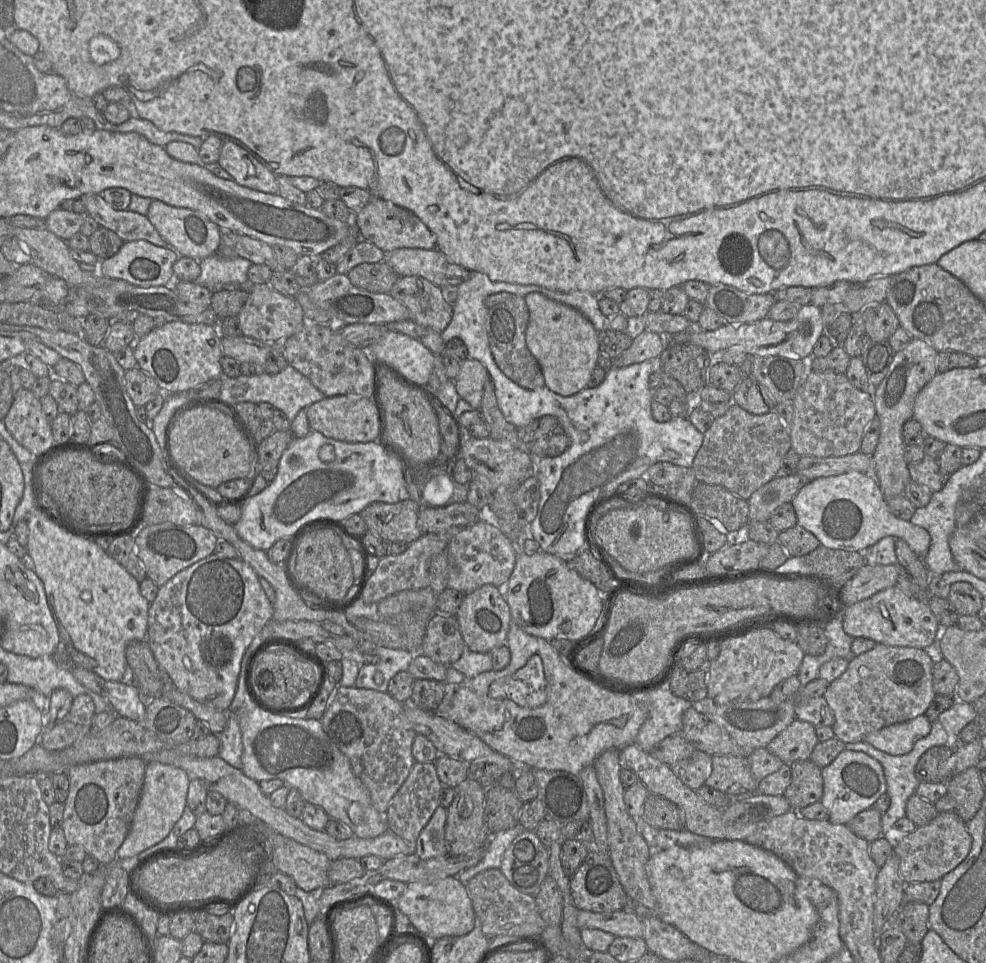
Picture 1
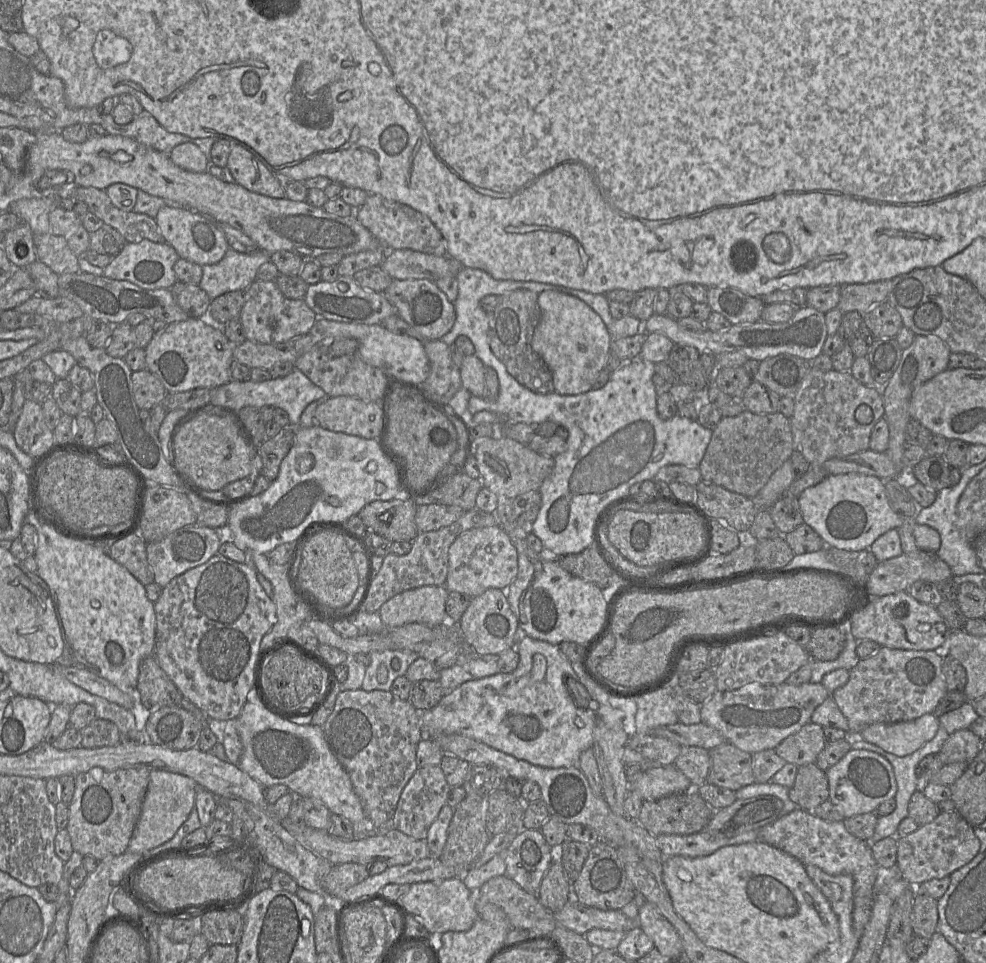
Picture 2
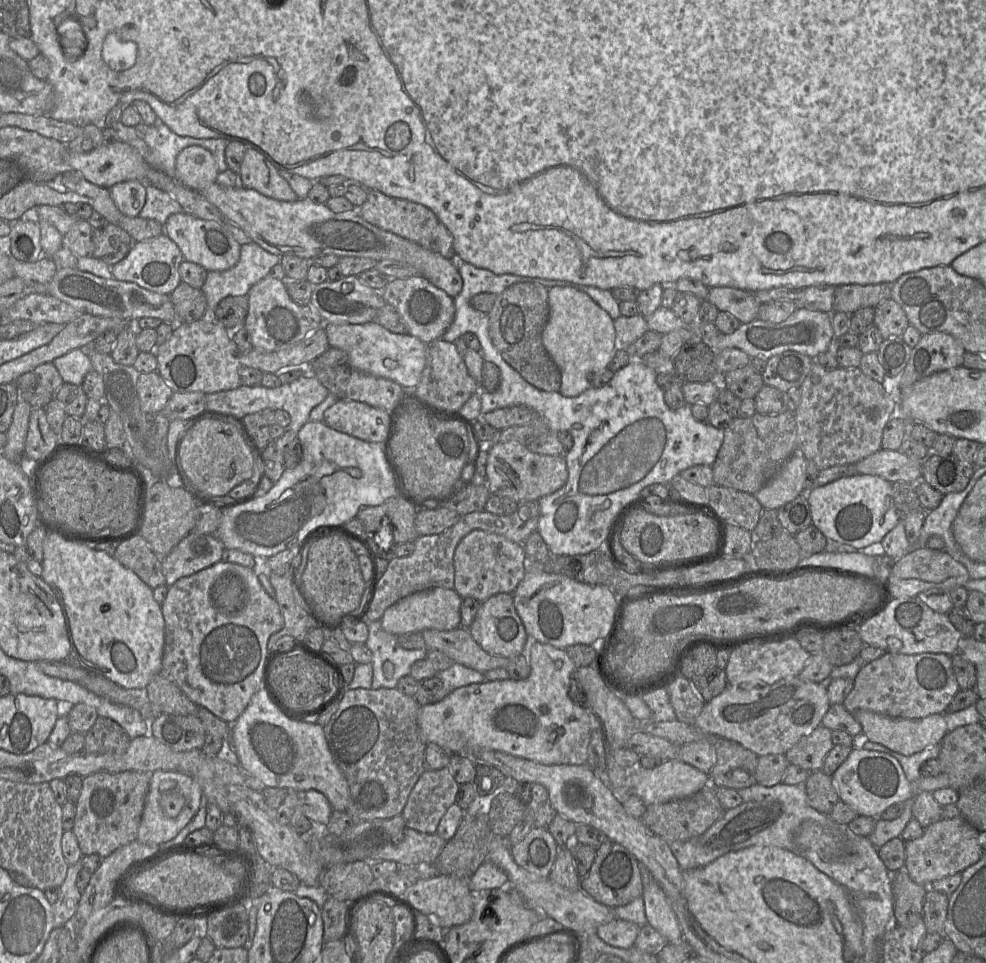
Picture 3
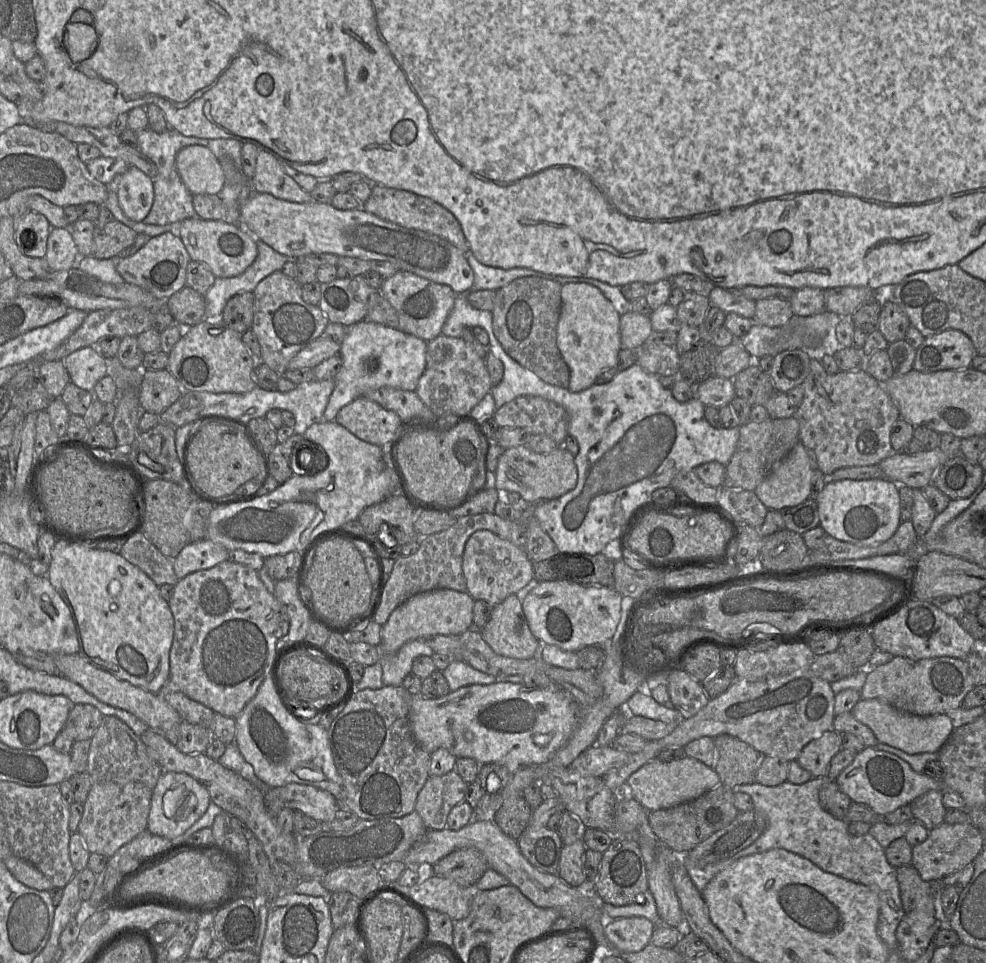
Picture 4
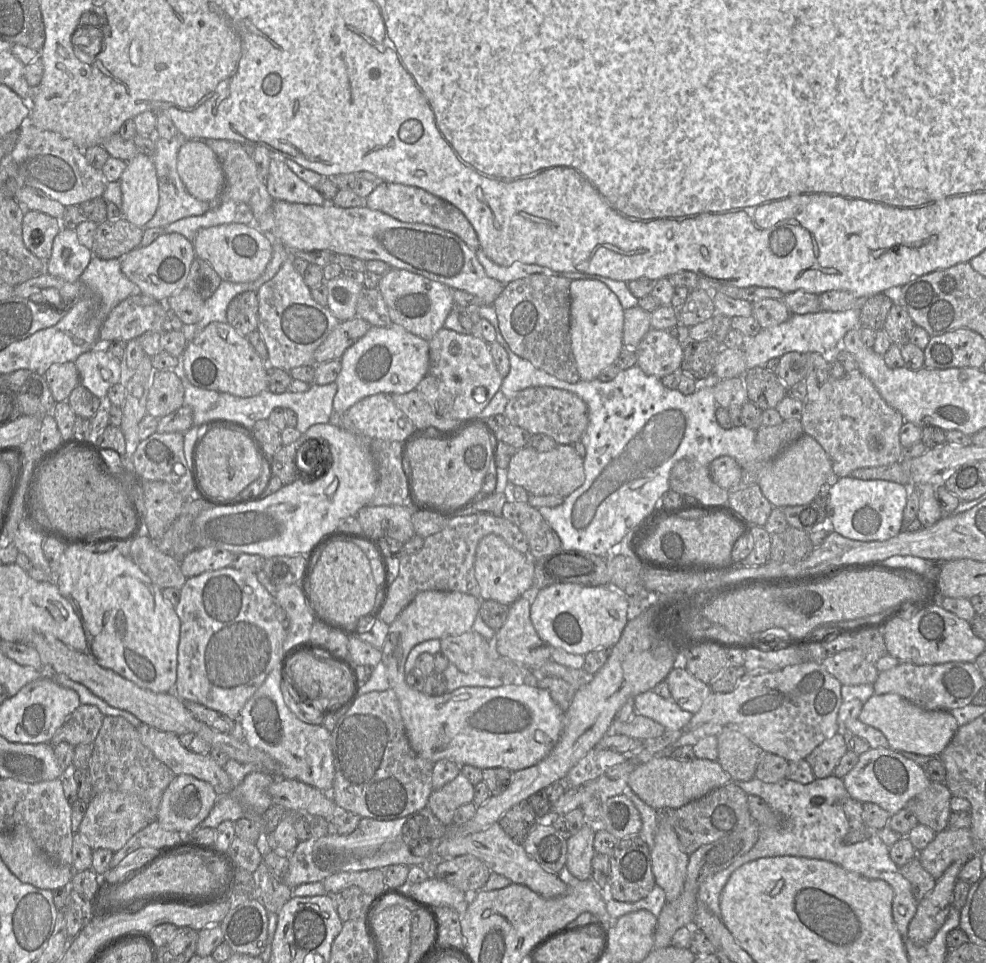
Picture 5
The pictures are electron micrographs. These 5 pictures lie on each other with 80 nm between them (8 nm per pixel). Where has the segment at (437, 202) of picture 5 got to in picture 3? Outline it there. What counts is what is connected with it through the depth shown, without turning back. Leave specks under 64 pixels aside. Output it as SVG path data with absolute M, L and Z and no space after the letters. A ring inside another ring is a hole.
M368 190L367 200L357 209L357 212L365 221L382 230L456 260L453 254L452 234L430 209L419 203L390 197L377 190Z

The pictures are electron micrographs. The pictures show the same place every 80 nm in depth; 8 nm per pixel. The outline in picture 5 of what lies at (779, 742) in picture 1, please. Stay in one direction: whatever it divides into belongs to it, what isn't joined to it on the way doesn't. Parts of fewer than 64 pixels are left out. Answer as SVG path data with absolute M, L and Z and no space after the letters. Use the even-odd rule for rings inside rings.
M840 730L832 738L817 746L805 760L810 764L814 776L822 779L833 774L835 767L847 751L842 730Z

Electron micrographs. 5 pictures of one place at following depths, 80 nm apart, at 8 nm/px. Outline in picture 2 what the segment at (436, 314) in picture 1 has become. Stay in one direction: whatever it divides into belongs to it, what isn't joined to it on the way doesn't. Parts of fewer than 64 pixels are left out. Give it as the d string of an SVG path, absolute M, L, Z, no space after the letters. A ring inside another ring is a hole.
M393 279L383 294L394 306L395 312L421 335L421 341L441 339L452 328L456 312L454 303L427 279Z

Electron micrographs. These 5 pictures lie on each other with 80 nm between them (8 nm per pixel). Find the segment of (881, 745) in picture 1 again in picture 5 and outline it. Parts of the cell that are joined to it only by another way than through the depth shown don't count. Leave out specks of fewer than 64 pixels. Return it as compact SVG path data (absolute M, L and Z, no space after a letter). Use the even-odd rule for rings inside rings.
M893 693L870 697L863 704L858 720L882 732L891 747L918 755L940 756L959 728L949 711L924 710Z

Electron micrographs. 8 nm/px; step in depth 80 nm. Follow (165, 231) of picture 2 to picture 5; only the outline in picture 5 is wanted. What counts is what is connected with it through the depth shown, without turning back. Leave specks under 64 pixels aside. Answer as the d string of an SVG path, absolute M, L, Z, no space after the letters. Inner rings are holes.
M221 224L201 229L192 245L196 258L207 261L220 278L233 283L252 282L265 271L271 256L273 240L253 224Z

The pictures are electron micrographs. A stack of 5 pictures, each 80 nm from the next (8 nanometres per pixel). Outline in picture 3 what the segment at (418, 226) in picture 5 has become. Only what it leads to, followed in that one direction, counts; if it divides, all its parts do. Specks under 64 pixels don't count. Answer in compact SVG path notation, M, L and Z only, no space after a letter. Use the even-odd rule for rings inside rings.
M217 182L199 193L237 224L252 242L280 257L297 256L309 260L320 255L333 254L339 258L353 256L376 261L393 259L413 266L418 270L418 275L427 278L452 298L462 290L463 279L457 260L382 230L365 221L357 211L335 213L326 204L315 204L307 198L296 201L277 200L254 189L224 187Z

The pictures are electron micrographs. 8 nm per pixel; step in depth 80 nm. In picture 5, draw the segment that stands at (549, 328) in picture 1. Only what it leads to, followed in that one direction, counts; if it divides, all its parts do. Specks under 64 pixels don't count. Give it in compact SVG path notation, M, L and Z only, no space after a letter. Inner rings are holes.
M573 280L570 284L570 341L581 381L596 379L623 350L624 309L617 295L597 280Z

